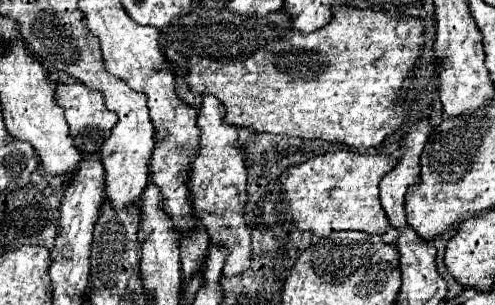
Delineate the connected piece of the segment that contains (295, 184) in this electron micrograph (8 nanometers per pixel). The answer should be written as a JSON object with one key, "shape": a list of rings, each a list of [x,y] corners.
{"shape":[[[329,152],[301,166],[293,166],[281,174],[283,202],[275,206],[279,222],[295,222],[299,230],[329,236],[339,230],[361,230],[367,234],[379,234],[383,242],[395,244],[397,232],[389,226],[379,202],[379,182],[393,170],[397,160],[389,156],[369,156],[355,152]]]}

